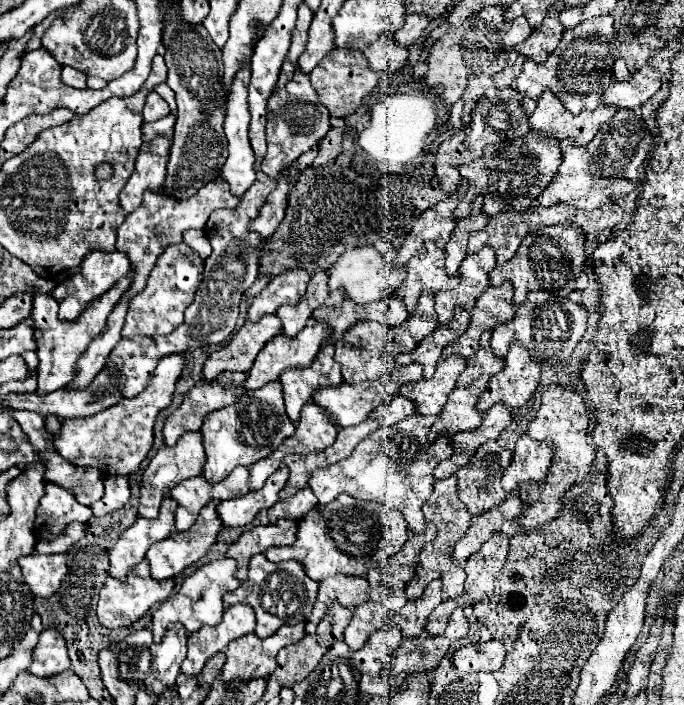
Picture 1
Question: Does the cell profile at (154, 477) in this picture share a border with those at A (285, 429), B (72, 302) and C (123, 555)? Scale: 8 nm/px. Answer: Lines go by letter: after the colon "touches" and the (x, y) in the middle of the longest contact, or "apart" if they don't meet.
A: touches (204, 451)
B: apart
C: touches (158, 510)

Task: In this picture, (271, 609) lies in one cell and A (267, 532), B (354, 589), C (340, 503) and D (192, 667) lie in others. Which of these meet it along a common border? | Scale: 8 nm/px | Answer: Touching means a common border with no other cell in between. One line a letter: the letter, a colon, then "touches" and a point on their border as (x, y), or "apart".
A: touches (248, 565)
B: touches (314, 603)
C: touches (296, 562)
D: touches (251, 609)

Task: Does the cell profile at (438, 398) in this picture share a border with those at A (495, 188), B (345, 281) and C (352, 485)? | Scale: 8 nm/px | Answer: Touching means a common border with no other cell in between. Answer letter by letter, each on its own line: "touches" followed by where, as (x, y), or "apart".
A: apart
B: apart
C: touches (427, 415)

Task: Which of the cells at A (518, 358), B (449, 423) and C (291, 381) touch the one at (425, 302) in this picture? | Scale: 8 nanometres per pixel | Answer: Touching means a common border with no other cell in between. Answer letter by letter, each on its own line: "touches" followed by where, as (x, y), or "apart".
A: apart
B: apart
C: touches (337, 362)

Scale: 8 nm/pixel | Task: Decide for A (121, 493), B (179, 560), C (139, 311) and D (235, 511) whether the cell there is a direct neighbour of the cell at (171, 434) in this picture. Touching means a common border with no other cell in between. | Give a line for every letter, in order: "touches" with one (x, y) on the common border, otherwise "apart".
A: apart
B: apart
C: apart
D: apart

